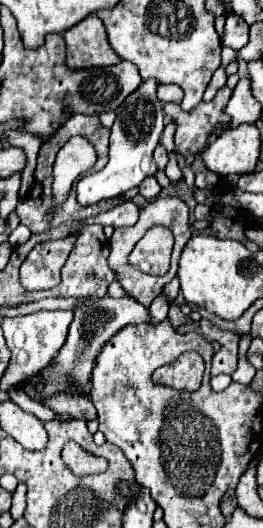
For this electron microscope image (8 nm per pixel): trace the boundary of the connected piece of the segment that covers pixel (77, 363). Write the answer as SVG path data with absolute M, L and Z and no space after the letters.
M101 297L101 299L87 299L83 303L79 303L75 307L75 319L69 327L69 337L67 337L67 343L61 347L57 359L47 367L43 369L43 381L39 385L41 393L45 397L49 395L57 395L69 387L77 387L77 389L83 389L89 381L89 375L91 375L91 369L95 365L95 357L99 353L99 349L105 345L105 341L109 337L113 337L121 327L133 323L143 323L143 321L149 321L151 319L151 313L147 307L143 307L141 303L137 303L135 299L113 299L113 297Z

